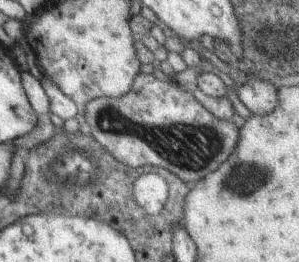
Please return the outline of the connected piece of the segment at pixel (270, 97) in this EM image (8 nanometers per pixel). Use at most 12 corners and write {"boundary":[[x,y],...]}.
{"boundary":[[253,78],[238,87],[240,101],[254,115],[270,114],[277,89]]}

